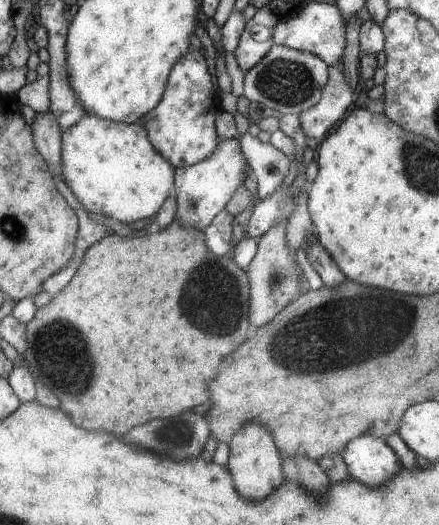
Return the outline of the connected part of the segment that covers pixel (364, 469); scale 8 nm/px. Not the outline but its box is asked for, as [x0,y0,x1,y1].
[340,435,401,487]

